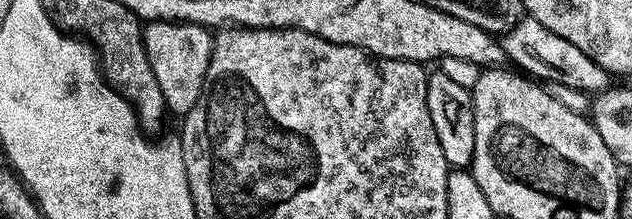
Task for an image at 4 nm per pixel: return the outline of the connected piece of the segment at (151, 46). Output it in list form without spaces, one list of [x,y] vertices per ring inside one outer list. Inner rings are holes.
[[[157,19],[144,26],[143,40],[153,77],[157,77],[157,85],[161,85],[161,97],[165,97],[168,112],[176,117],[188,115],[203,91],[214,43],[212,32],[196,23],[174,23],[168,19]]]

